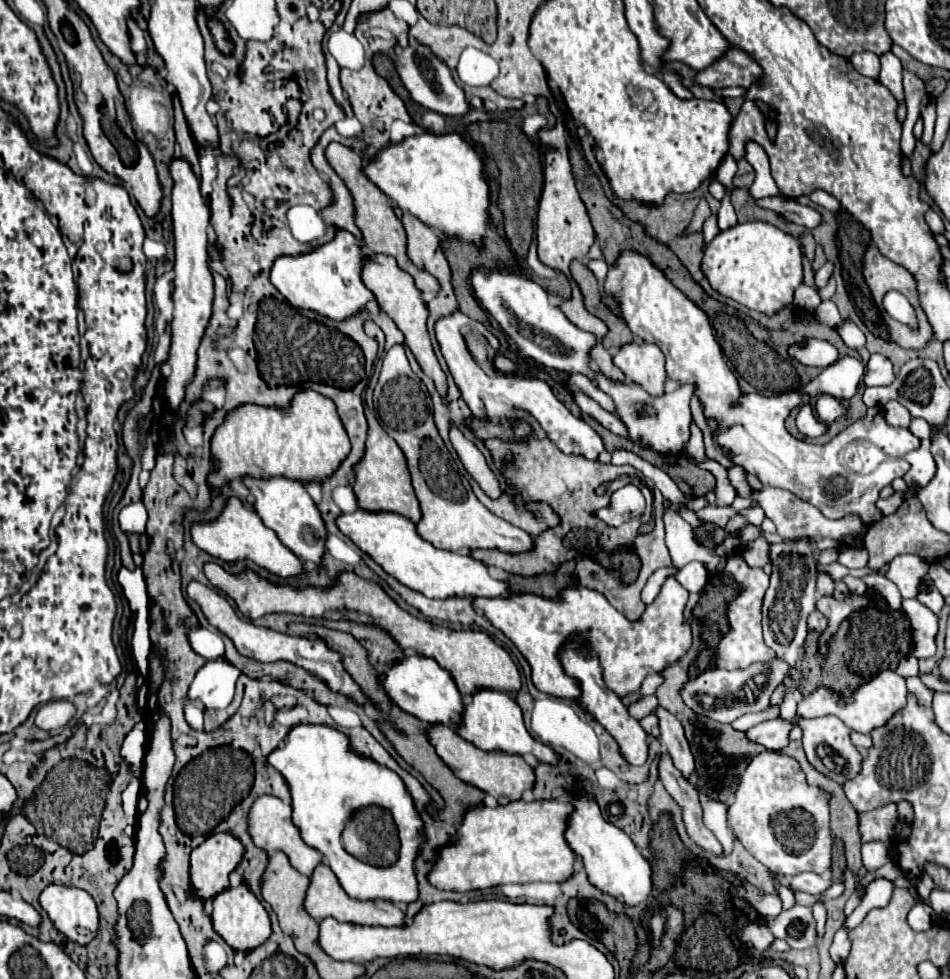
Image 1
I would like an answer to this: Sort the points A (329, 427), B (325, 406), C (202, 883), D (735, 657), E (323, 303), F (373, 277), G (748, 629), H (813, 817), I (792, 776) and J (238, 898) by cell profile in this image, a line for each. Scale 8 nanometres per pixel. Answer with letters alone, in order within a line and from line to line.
A B
C
D G
E
F
H I
J

